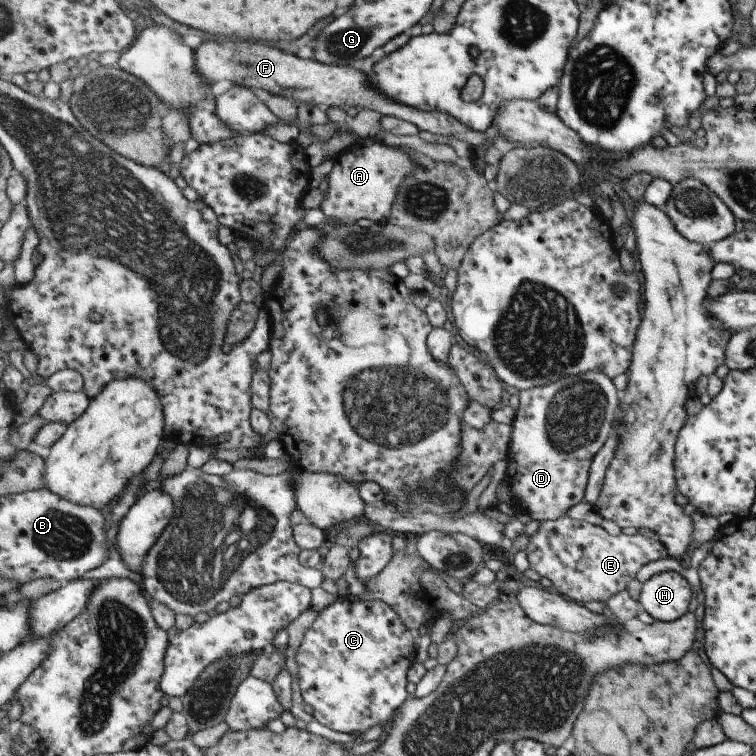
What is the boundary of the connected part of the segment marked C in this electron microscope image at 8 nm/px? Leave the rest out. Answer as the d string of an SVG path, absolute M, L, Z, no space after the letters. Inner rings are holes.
M350 594L345 595L344 599L337 599L332 605L320 611L313 624L305 632L302 642L295 653L300 692L304 702L312 706L313 718L330 729L347 734L361 734L362 732L367 732L373 726L382 726L384 730L388 731L397 710L405 705L407 698L409 698L409 690L407 688L411 684L409 683L409 678L407 678L407 672L413 666L413 662L417 660L417 652L415 652L417 650L417 638L419 638L419 630L409 630L406 623L399 616L399 613L395 612L389 604L381 602L381 600L367 600L367 602L363 602L360 597L354 597Z

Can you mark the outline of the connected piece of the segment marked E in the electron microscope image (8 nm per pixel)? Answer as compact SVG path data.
M569 516L559 520L541 523L537 531L530 536L524 545L530 568L535 570L551 589L556 590L572 601L587 604L591 600L608 602L615 594L628 590L628 586L637 578L639 570L653 560L667 558L670 556L661 541L653 541L641 534L620 534L612 536L601 526L595 526L585 520L576 520Z

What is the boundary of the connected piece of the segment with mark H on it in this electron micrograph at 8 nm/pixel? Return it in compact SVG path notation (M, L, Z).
M665 571L644 582L639 603L651 618L667 622L685 614L689 598L689 584L677 572Z

